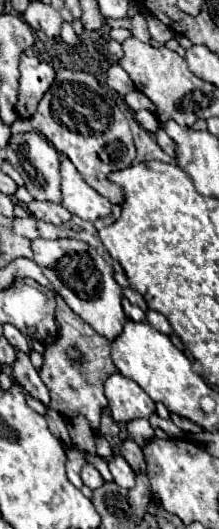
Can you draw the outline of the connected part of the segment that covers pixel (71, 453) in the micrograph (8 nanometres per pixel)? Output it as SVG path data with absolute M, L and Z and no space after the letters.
M69 448L69 450L67 450L67 478L69 478L69 480L71 480L71 484L73 484L73 486L77 486L77 488L81 488L81 486L83 486L81 476L79 476L79 472L81 472L83 464L85 464L83 454L81 454L81 452L77 452L77 450L73 450L73 448Z

